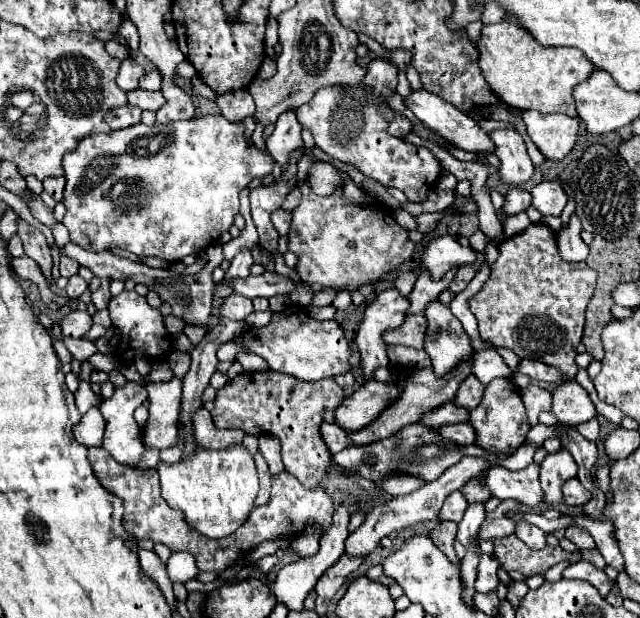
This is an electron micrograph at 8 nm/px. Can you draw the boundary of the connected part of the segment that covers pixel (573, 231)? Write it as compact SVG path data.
M573 213L571 221L567 225L567 229L563 229L557 237L557 245L559 245L559 253L565 261L577 263L577 261L585 261L587 259L587 245L583 243L583 239L579 237L581 233L581 221L579 217Z

